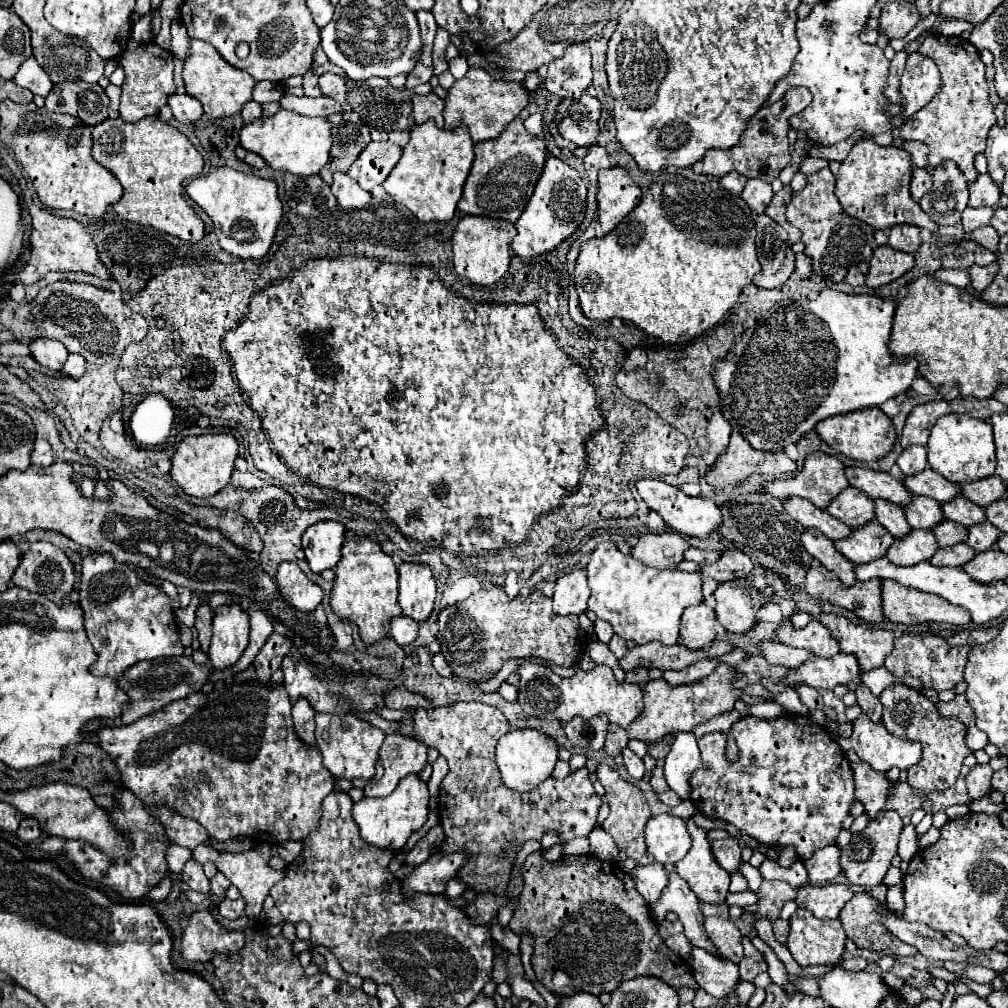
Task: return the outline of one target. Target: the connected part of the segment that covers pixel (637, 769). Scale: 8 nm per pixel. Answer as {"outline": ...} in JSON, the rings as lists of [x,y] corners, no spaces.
{"outline":[[[624,749],[622,755],[624,755],[624,767],[628,769],[628,773],[630,773],[634,779],[642,779],[644,773],[646,773],[646,767],[644,767],[642,757],[638,757],[638,755],[636,755],[634,751],[630,751],[630,749]]]}

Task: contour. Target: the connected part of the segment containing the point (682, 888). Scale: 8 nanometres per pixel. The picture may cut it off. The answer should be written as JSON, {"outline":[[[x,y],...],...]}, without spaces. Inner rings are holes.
{"outline":[[[668,871],[668,885],[662,891],[660,899],[652,905],[652,915],[658,923],[664,921],[664,915],[668,911],[678,911],[680,921],[684,923],[684,933],[688,937],[688,941],[694,947],[700,947],[716,957],[722,957],[722,953],[714,947],[714,943],[706,937],[704,931],[704,915],[700,911],[700,901],[698,897],[694,897],[694,893],[690,893],[688,883],[678,877],[676,871]]]}

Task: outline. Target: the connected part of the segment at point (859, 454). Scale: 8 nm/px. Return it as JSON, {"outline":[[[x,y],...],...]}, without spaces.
{"outline":[[[878,407],[874,409],[862,409],[846,415],[834,415],[818,423],[816,433],[838,453],[856,459],[856,461],[876,461],[888,455],[896,441],[896,429],[892,425],[892,419],[884,415]]]}

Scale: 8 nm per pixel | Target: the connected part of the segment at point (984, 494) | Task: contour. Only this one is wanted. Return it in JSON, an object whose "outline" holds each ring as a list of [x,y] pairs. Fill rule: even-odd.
{"outline":[[[992,475],[982,481],[972,481],[962,485],[962,495],[972,503],[976,503],[978,507],[986,507],[1006,497],[1006,483],[998,475]]]}

